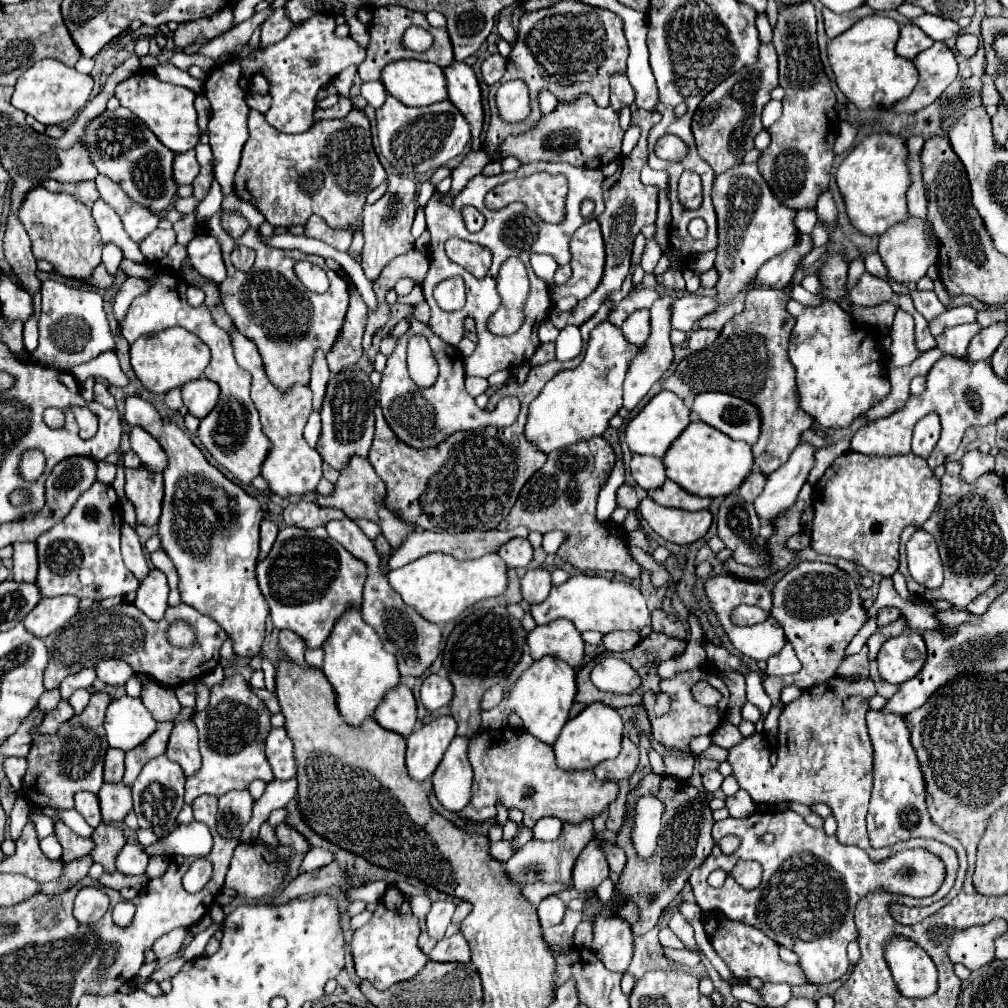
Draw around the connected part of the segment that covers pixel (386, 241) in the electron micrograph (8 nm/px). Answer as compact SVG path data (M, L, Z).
M388 176L388 190L386 194L372 206L364 208L362 218L362 232L364 232L364 250L362 250L362 268L368 280L376 280L382 268L396 256L406 254L414 248L414 238L410 234L412 220L416 214L416 184L412 178L406 176Z

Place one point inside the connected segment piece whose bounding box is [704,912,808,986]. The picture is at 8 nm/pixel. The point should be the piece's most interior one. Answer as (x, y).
(748, 953)

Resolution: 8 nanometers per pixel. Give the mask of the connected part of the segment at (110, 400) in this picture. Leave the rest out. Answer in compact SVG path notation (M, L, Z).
M96 384L96 388L94 388L94 400L100 402L102 406L106 406L106 408L114 408L114 396L102 384Z

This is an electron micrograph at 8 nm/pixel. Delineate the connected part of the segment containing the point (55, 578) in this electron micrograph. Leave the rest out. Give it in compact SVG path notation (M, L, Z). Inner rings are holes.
M96 480L78 502L72 506L68 516L54 528L46 530L38 538L38 586L44 596L64 596L72 594L78 598L104 600L108 596L126 596L138 588L138 580L124 566L120 556L120 528L122 510L120 500L110 484ZM62 542L72 542L76 548L56 546Z

